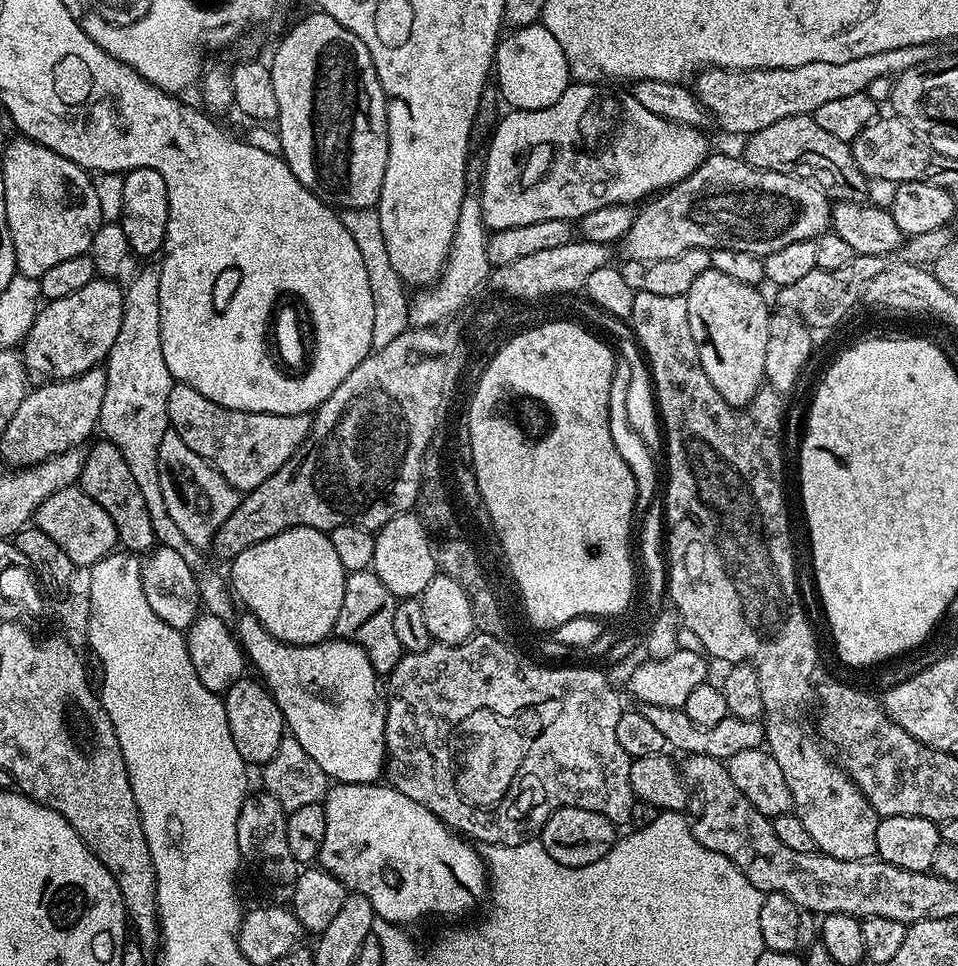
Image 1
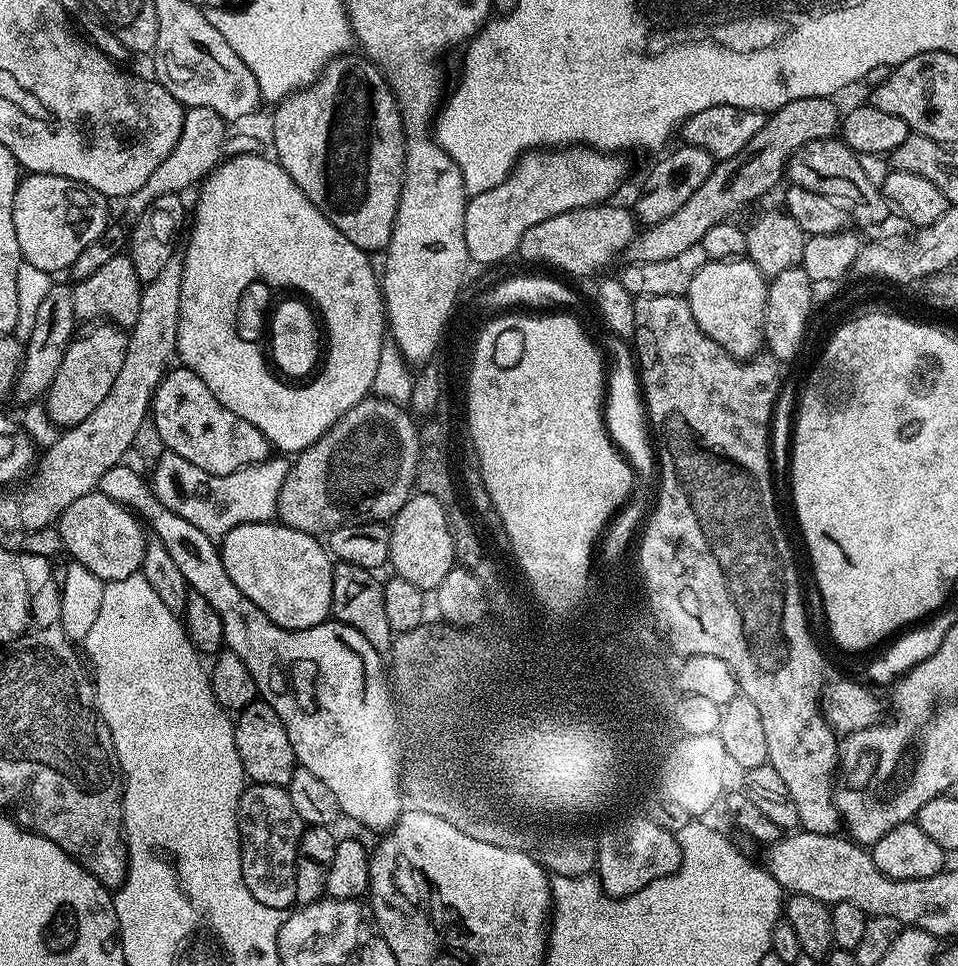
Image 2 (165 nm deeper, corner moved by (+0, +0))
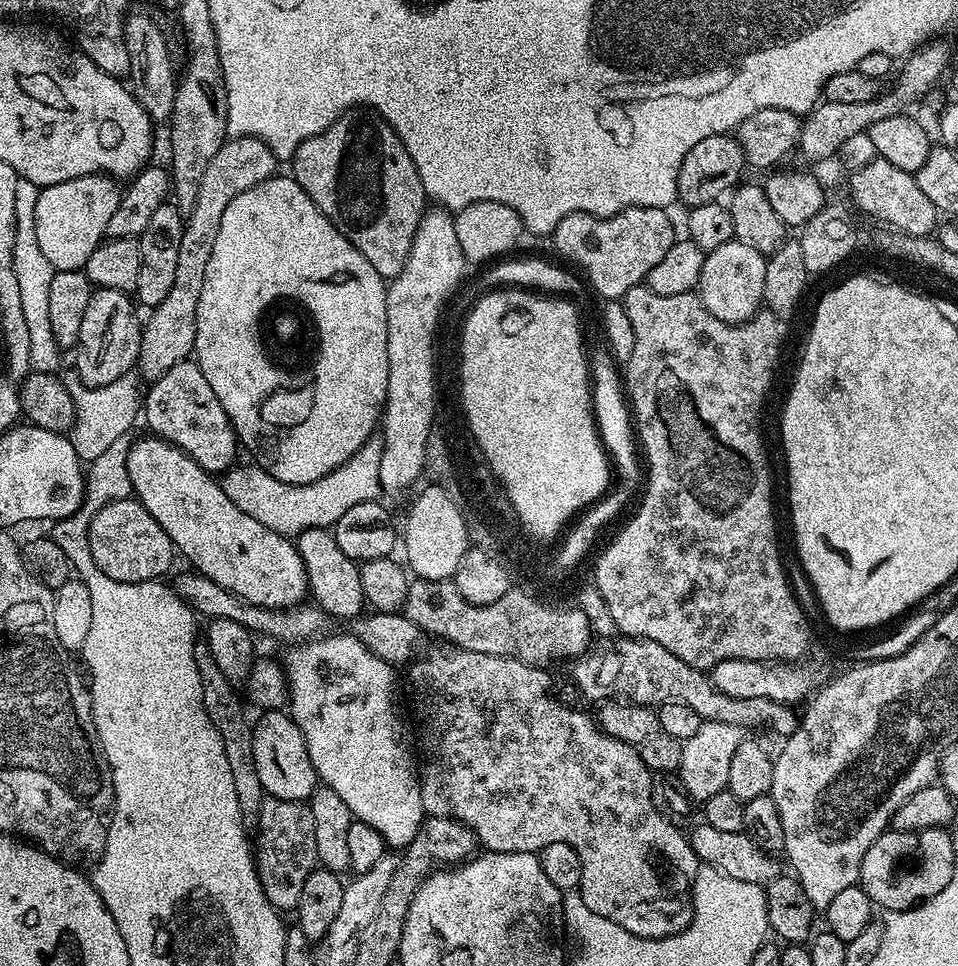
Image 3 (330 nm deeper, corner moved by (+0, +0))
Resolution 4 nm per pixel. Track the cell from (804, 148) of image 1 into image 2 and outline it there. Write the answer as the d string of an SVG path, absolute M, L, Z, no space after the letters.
M839 138L815 140L802 146L789 158L786 176L792 184L802 186L814 194L831 196L833 200L839 200L845 205L851 206L851 223L857 224L855 227L865 237L868 235L869 241L891 242L909 235L910 225L908 221L885 198L883 191L877 185L872 184L870 178L866 178L866 173L863 172L860 165L859 155L851 152L843 140Z

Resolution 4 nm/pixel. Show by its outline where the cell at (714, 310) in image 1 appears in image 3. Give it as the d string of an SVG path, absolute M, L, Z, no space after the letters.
M735 238L726 242L726 246L718 246L718 250L707 253L698 289L704 308L710 310L714 318L722 318L722 322L745 324L761 311L764 304L767 265L768 261L764 255Z

